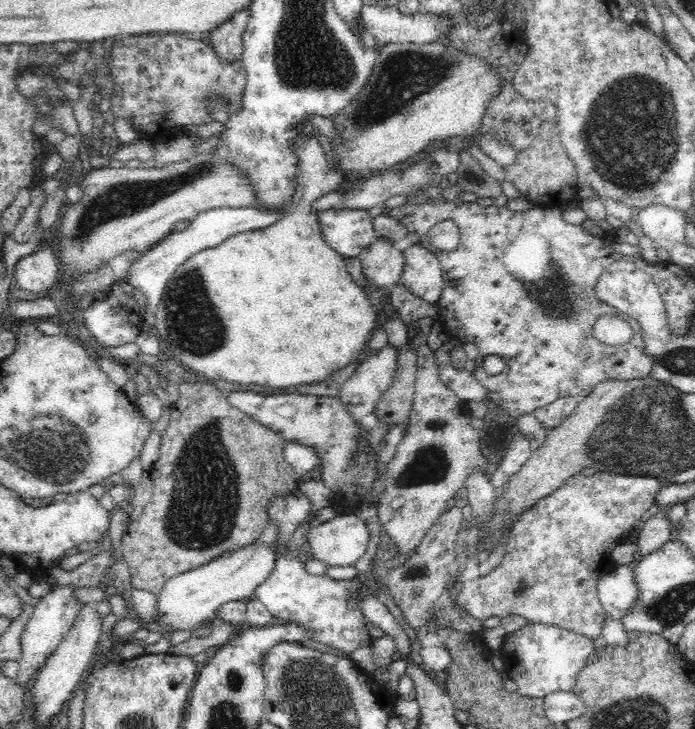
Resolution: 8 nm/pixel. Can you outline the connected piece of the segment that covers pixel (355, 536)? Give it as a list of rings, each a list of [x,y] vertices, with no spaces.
[[[342,514],[311,528],[305,549],[328,567],[352,566],[366,552],[369,540],[364,520],[355,514]]]

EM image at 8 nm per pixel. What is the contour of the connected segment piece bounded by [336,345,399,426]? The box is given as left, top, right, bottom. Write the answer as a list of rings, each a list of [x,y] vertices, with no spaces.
[[[394,346],[380,348],[377,354],[360,362],[352,376],[342,383],[336,397],[361,426],[364,416],[373,414],[382,394],[391,386],[398,353]]]

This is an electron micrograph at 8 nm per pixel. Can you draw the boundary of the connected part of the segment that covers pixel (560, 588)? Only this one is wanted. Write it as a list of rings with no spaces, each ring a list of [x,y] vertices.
[[[597,471],[593,476],[584,476],[584,474],[576,474],[568,479],[558,490],[549,494],[546,498],[539,500],[532,508],[529,508],[523,515],[514,523],[512,531],[509,534],[509,544],[502,561],[487,575],[479,576],[472,580],[464,581],[459,587],[455,602],[459,608],[463,608],[470,616],[476,620],[484,621],[490,616],[499,616],[500,618],[508,615],[516,615],[528,620],[530,623],[553,625],[554,627],[564,628],[576,634],[582,634],[588,638],[595,639],[601,636],[603,620],[608,617],[606,611],[601,606],[601,602],[597,597],[597,580],[598,577],[607,571],[616,568],[615,562],[612,560],[611,552],[622,542],[626,541],[634,524],[640,520],[640,517],[655,503],[655,494],[663,485],[662,480],[652,478],[650,476],[624,476],[620,474],[610,474]]]

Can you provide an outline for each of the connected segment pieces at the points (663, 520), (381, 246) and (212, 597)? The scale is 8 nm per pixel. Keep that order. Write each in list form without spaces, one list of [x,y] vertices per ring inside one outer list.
[[[667,509],[658,511],[644,523],[638,534],[638,542],[636,542],[638,554],[643,557],[652,554],[664,544],[674,540],[674,534],[674,522],[668,520]]]
[[[376,236],[372,244],[363,248],[357,258],[361,262],[364,278],[370,284],[386,289],[393,289],[393,286],[399,284],[405,258],[391,240]]]
[[[258,540],[248,546],[242,546],[238,550],[220,554],[218,558],[212,558],[210,562],[206,562],[202,566],[196,566],[192,570],[184,571],[171,578],[157,595],[158,615],[156,618],[160,619],[160,625],[169,631],[192,630],[200,624],[215,622],[216,611],[224,603],[252,598],[256,588],[272,574],[277,561],[275,544],[262,546],[256,545],[256,542]]]

